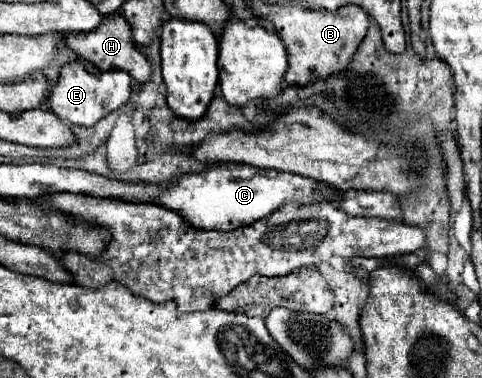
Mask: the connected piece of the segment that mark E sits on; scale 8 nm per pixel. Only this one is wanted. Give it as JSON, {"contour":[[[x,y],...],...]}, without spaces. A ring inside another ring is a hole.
{"contour":[[[78,58],[60,68],[56,86],[50,86],[46,104],[64,122],[78,126],[92,126],[114,108],[128,102],[132,94],[132,78],[128,72],[104,72],[92,62]]]}

